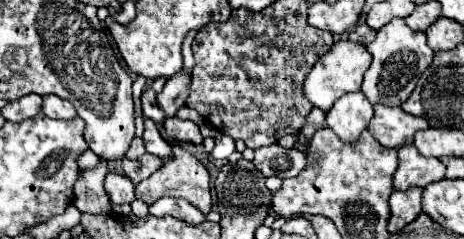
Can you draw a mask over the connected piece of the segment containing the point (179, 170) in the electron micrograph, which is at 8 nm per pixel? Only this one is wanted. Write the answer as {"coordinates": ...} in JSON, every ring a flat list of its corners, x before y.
{"coordinates":[[172,144,172,158,168,162,164,162,164,166,152,174,150,178,142,180,136,186,136,198,144,200,146,204,154,204,156,200,164,198,164,196,176,196,176,198,184,198,190,204,194,204,200,212,208,214,212,208,212,200,210,200,210,176,208,170,204,168,204,164,192,156,186,148,182,148,180,144]]}

